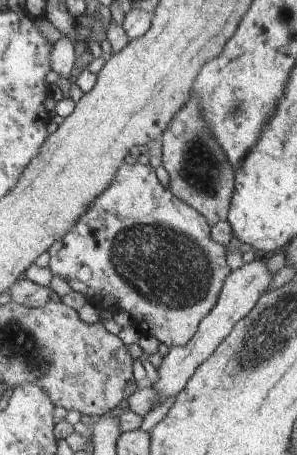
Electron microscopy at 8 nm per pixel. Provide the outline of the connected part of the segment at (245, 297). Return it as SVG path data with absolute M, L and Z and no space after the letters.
M254 259L244 263L241 267L230 270L229 275L223 282L217 303L213 309L201 320L196 334L184 346L170 347L169 353L163 358L159 372L159 381L152 386L156 391L154 407L163 403L168 397L177 395L186 386L187 381L195 373L200 363L203 363L219 344L231 333L233 326L247 315L251 308L255 307L257 300L267 291L269 283L272 282L272 273L269 272L267 264L262 259Z

